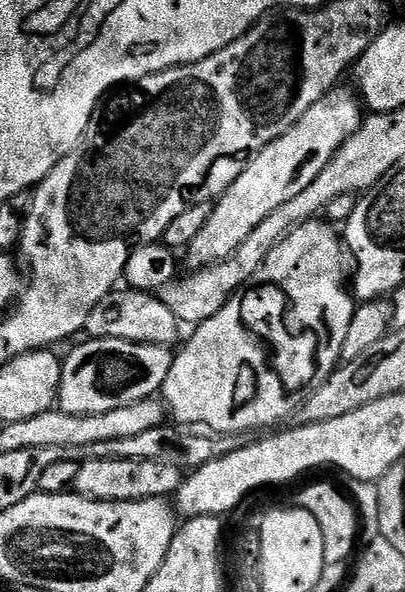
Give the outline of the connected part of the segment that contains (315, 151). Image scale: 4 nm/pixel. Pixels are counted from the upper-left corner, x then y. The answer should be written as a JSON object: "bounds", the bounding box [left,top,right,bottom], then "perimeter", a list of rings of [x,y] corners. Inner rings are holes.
{"bounds":[188,86,364,266],"perimeter":[[[335,86],[332,91],[300,122],[293,124],[280,138],[276,138],[264,150],[257,152],[247,164],[244,174],[228,186],[223,196],[219,196],[208,222],[204,222],[204,230],[192,238],[188,249],[190,260],[194,266],[199,264],[217,264],[233,256],[235,250],[242,245],[244,238],[272,214],[284,202],[296,198],[300,190],[305,190],[316,178],[320,178],[320,170],[332,162],[332,158],[344,146],[346,139],[362,124],[364,108],[356,95],[355,89]]]}

